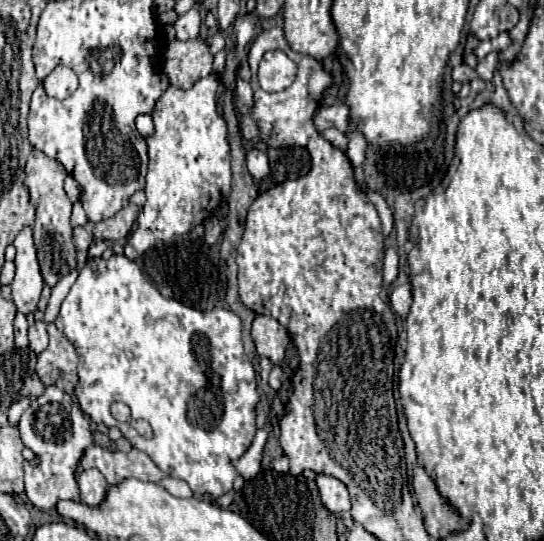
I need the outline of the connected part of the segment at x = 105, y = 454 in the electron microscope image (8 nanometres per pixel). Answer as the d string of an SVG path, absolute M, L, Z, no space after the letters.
M92 444L90 448L84 450L74 476L78 478L88 468L98 468L108 480L108 484L112 486L128 478L138 478L138 480L154 482L154 484L166 478L166 474L152 462L152 458L136 448L124 454L124 452L110 452L106 448Z

